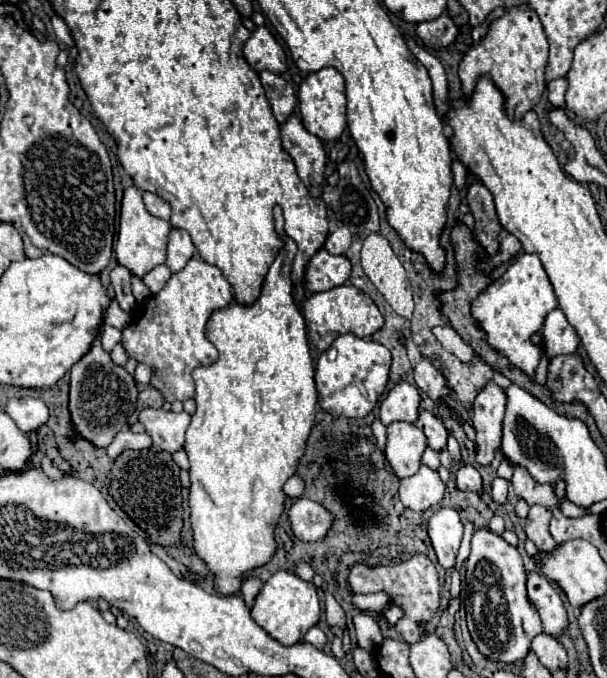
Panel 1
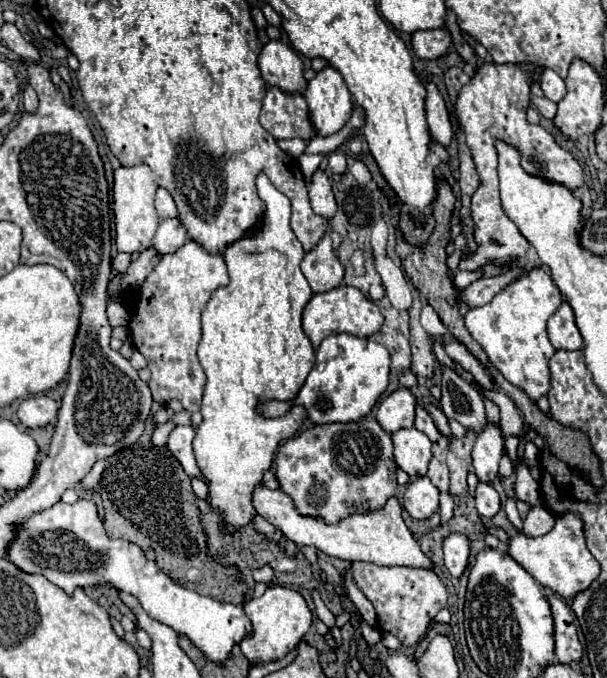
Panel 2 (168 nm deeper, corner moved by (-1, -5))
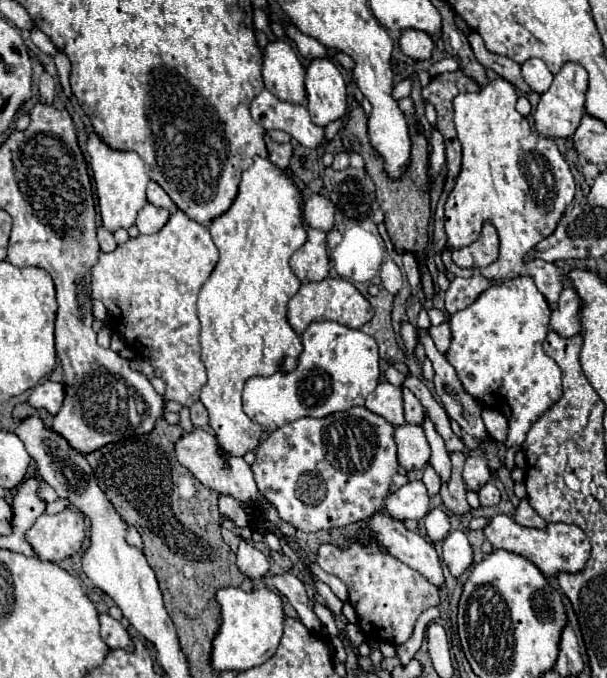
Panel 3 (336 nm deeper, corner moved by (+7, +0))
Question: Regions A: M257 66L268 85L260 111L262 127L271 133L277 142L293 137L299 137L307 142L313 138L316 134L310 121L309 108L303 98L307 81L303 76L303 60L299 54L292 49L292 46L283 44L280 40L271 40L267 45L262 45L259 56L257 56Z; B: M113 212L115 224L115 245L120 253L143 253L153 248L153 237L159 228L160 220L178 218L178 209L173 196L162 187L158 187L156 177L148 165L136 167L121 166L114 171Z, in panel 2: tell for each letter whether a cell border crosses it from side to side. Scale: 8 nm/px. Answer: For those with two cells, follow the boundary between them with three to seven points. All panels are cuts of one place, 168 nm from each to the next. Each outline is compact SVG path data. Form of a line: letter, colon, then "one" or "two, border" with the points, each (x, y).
A: two, border (268, 86), (277, 85), (287, 92), (300, 92), (302, 94)
B: two, border (158, 187), (155, 190), (153, 204), (156, 215), (160, 219)

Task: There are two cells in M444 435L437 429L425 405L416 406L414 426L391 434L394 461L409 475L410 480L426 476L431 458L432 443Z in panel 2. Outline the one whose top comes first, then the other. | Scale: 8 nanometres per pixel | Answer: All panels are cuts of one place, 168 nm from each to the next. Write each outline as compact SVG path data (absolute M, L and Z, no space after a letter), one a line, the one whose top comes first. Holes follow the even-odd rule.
M418 404L416 406L416 416L414 422L415 429L425 433L432 443L437 443L444 435L437 429L437 425L431 418L431 414L425 408L425 405Z
M413 426L392 433L391 439L397 467L403 469L410 480L426 476L432 459L432 441L429 437Z

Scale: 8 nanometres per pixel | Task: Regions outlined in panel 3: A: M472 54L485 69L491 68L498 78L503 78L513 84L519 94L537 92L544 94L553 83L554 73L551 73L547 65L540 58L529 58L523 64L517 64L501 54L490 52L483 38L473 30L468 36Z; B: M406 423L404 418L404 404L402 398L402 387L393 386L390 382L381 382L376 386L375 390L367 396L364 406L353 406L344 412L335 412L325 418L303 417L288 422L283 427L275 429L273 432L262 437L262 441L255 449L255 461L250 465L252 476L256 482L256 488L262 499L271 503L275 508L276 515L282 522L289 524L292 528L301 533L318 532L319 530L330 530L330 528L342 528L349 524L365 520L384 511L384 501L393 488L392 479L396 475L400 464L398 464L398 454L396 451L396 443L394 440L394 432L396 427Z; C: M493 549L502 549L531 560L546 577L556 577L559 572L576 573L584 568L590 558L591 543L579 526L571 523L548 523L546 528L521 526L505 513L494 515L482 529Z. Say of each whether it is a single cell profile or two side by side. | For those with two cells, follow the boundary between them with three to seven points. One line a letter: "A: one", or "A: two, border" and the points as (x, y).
A: two, border (520, 65), (520, 75), (532, 90)
B: two, border (363, 406), (381, 415), (395, 427)
C: one

